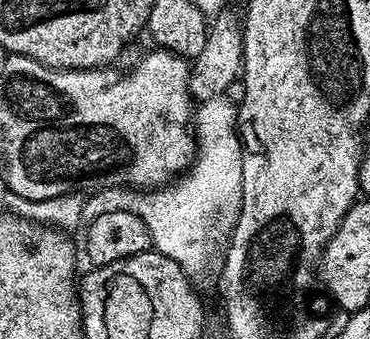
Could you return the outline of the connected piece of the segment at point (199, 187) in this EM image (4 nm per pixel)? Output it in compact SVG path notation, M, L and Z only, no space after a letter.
M218 137L202 139L202 144L196 148L196 155L194 161L191 163L190 168L182 175L179 175L174 181L167 183L164 186L157 187L148 191L137 190L129 187L114 187L112 189L102 189L93 191L90 195L85 197L85 204L80 211L80 216L83 220L96 220L99 216L104 216L106 212L130 212L132 215L138 215L144 220L145 226L148 228L151 247L158 251L158 253L168 256L170 260L175 260L180 264L180 268L186 274L187 278L193 283L204 281L208 276L208 270L214 260L214 254L221 249L223 240L231 233L235 226L236 220L239 218L239 209L242 206L243 198L243 160L242 160L242 144L239 138L231 137Z

